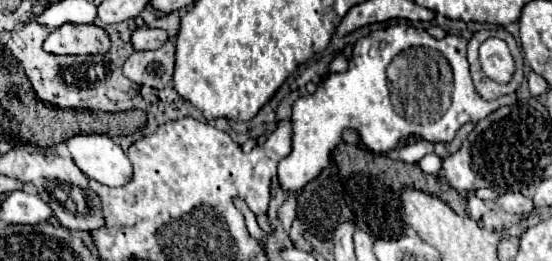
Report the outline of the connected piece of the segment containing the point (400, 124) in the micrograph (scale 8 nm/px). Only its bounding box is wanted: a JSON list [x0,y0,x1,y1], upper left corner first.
[279,24,517,192]

